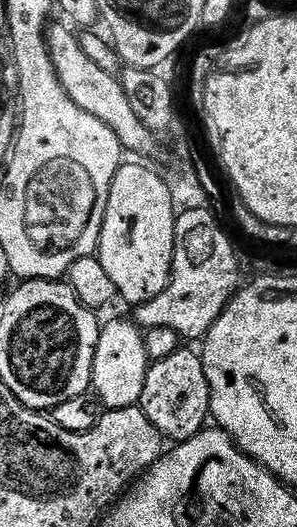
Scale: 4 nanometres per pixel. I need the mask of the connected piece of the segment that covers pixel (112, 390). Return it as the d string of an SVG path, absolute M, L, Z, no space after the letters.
M112 319L100 328L98 345L94 349L91 390L105 404L105 408L117 411L137 406L146 385L150 360L144 344L144 331L124 319Z

